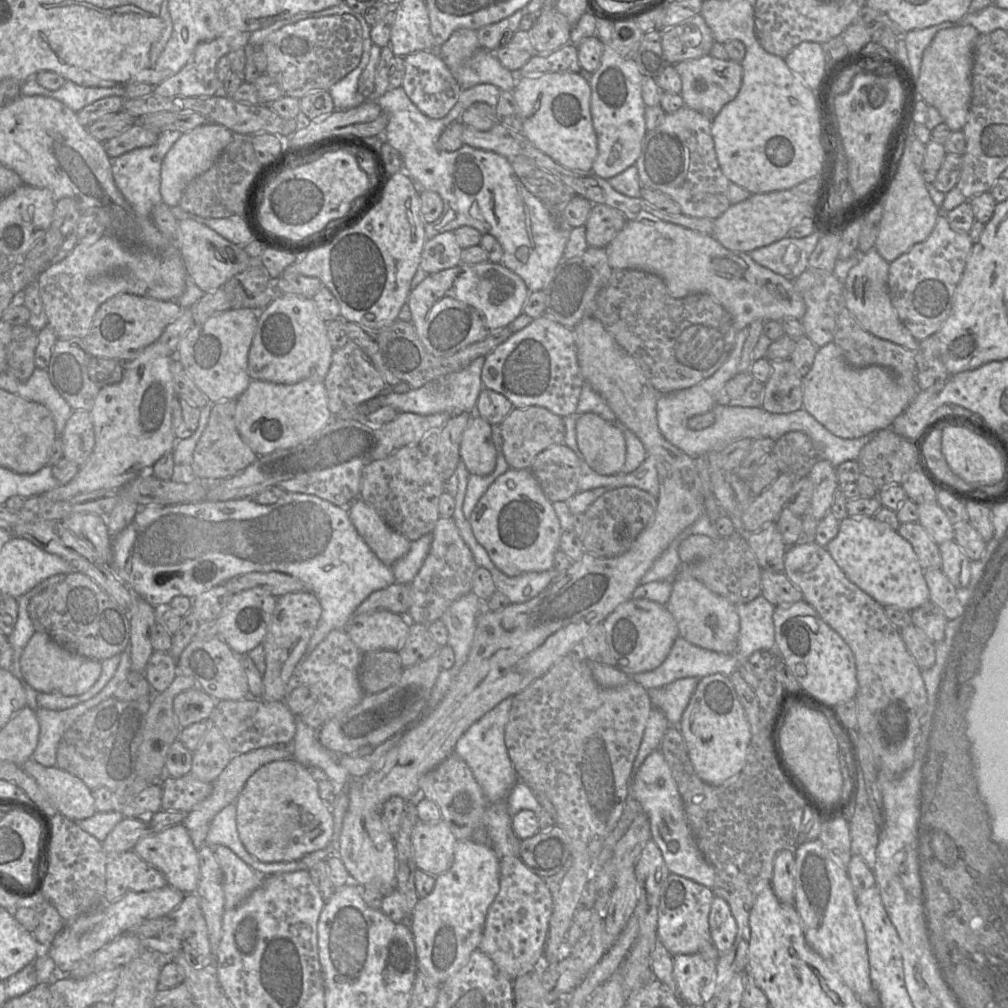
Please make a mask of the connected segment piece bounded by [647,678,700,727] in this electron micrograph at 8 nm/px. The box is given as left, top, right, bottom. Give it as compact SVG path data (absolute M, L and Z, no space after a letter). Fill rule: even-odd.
M682 678L647 690L653 708L660 710L671 727L678 727L700 678Z

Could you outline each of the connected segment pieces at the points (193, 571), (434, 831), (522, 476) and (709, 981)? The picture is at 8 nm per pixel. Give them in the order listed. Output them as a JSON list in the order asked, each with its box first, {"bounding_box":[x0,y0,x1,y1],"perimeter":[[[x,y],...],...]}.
[{"bounding_box":[111,492,396,656],"perimeter":[[[286,492],[276,503],[270,505],[259,504],[254,498],[241,498],[228,501],[202,501],[196,503],[148,505],[141,507],[132,522],[112,538],[111,567],[116,576],[123,581],[135,595],[142,597],[149,604],[160,610],[169,607],[170,601],[176,596],[186,596],[190,599],[194,599],[198,595],[210,590],[212,587],[221,585],[243,574],[254,572],[280,572],[293,576],[302,581],[306,585],[307,590],[317,597],[322,608],[321,616],[308,643],[304,656],[308,656],[332,630],[346,629],[352,617],[355,615],[357,607],[373,592],[396,583],[392,567],[385,565],[359,535],[349,518],[347,507],[336,506],[315,495],[290,492]]]},{"bounding_box":[411,820,457,877],"perimeter":[[[443,820],[435,823],[424,823],[419,821],[412,831],[411,841],[415,864],[418,870],[422,870],[436,877],[451,867],[454,861],[457,838]]]},{"bounding_box":[469,469,562,577],"perimeter":[[[509,469],[499,476],[478,501],[469,522],[477,541],[485,548],[496,567],[507,576],[515,577],[528,572],[553,569],[554,555],[560,550],[562,529],[553,503],[544,495],[529,469]]]},{"bounding_box":[673,954,716,1007],"perimeter":[[[699,954],[673,956],[673,976],[681,998],[702,1007],[716,1000],[716,962]]]}]

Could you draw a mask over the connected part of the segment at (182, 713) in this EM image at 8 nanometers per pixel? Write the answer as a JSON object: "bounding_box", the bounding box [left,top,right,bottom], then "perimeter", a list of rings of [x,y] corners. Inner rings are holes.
{"bounding_box":[173,687,217,728],"perimeter":[[[199,687],[179,693],[173,701],[173,708],[181,728],[210,719],[217,700]]]}

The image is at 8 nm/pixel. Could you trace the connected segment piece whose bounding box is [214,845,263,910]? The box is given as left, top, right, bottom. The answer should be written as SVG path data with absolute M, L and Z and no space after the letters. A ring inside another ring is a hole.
M215 846L214 852L223 875L225 910L235 908L260 886L263 876L226 846Z

